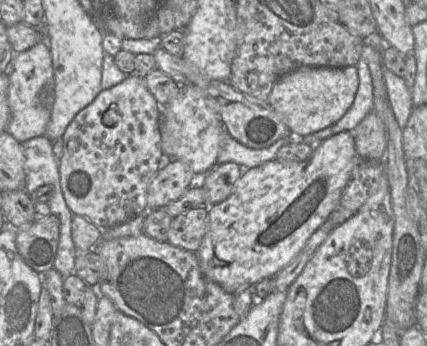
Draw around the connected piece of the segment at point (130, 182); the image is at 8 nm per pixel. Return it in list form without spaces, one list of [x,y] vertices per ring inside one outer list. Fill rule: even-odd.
[[[133,73],[127,75],[119,84],[111,88],[101,90],[92,103],[76,114],[62,136],[64,153],[59,160],[61,189],[66,204],[74,215],[83,216],[98,226],[101,230],[107,230],[147,212],[148,187],[159,169],[163,168],[170,162],[170,158],[164,155],[161,149],[161,112],[162,106],[148,90],[143,75]]]

